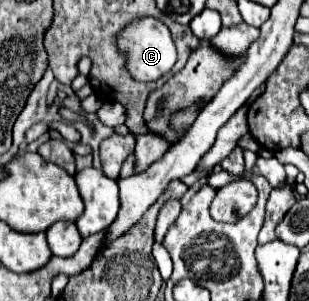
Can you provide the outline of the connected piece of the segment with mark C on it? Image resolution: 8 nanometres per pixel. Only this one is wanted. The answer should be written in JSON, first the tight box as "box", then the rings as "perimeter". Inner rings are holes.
{"box":[116,17,176,83],"perimeter":[[[140,17],[140,19],[134,19],[132,23],[128,23],[116,35],[116,45],[118,45],[118,51],[126,59],[126,71],[132,75],[132,79],[136,79],[140,83],[158,81],[166,73],[170,73],[170,69],[176,63],[176,47],[174,47],[170,29],[154,17]]]}

